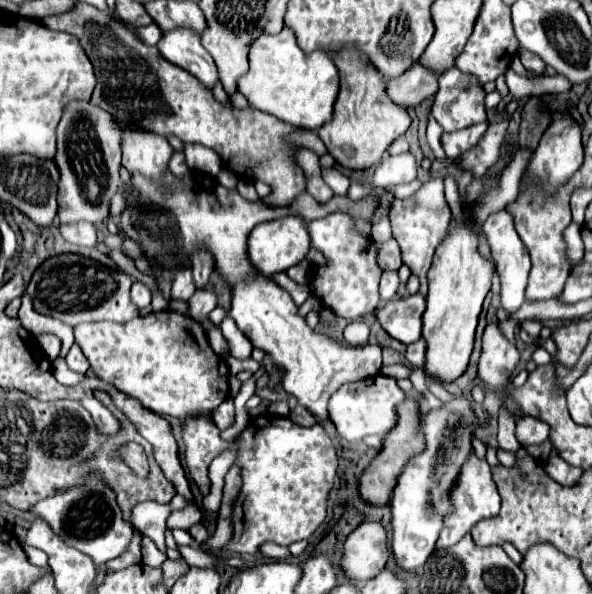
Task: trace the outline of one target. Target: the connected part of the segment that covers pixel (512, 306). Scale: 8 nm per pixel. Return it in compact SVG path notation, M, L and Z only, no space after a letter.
M507 211L491 213L487 221L483 223L483 233L487 233L487 241L497 265L497 273L501 277L501 307L507 311L507 315L513 315L525 303L525 287L527 287L527 277L531 271L529 253L513 227L513 217Z

